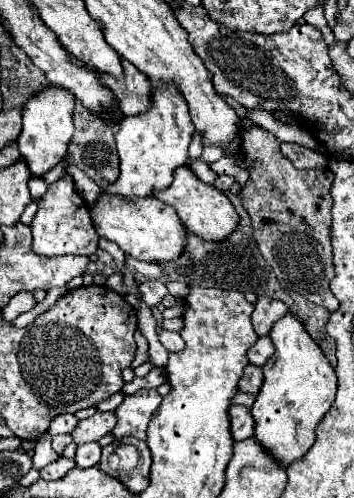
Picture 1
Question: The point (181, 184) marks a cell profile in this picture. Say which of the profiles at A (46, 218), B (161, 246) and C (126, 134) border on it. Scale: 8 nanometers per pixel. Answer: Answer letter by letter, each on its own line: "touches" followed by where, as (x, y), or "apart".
A: apart
B: touches (173, 209)
C: touches (172, 179)

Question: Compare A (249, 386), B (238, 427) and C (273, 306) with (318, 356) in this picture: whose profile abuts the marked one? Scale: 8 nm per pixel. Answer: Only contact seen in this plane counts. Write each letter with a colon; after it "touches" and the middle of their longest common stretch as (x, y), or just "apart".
A: touches (263, 380)
B: touches (253, 421)
C: touches (276, 321)

